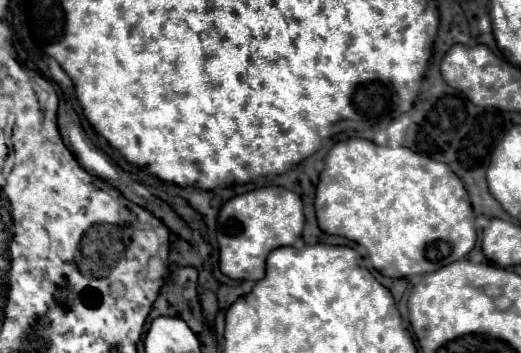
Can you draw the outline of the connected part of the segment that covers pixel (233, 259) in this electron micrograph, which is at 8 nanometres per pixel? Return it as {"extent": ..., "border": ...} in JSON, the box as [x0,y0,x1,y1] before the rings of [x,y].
{"extent":[218,187,304,281],"border":[[[262,187],[224,203],[218,215],[220,269],[232,279],[260,281],[266,275],[266,257],[276,247],[294,245],[304,227],[302,199],[284,187]]]}

